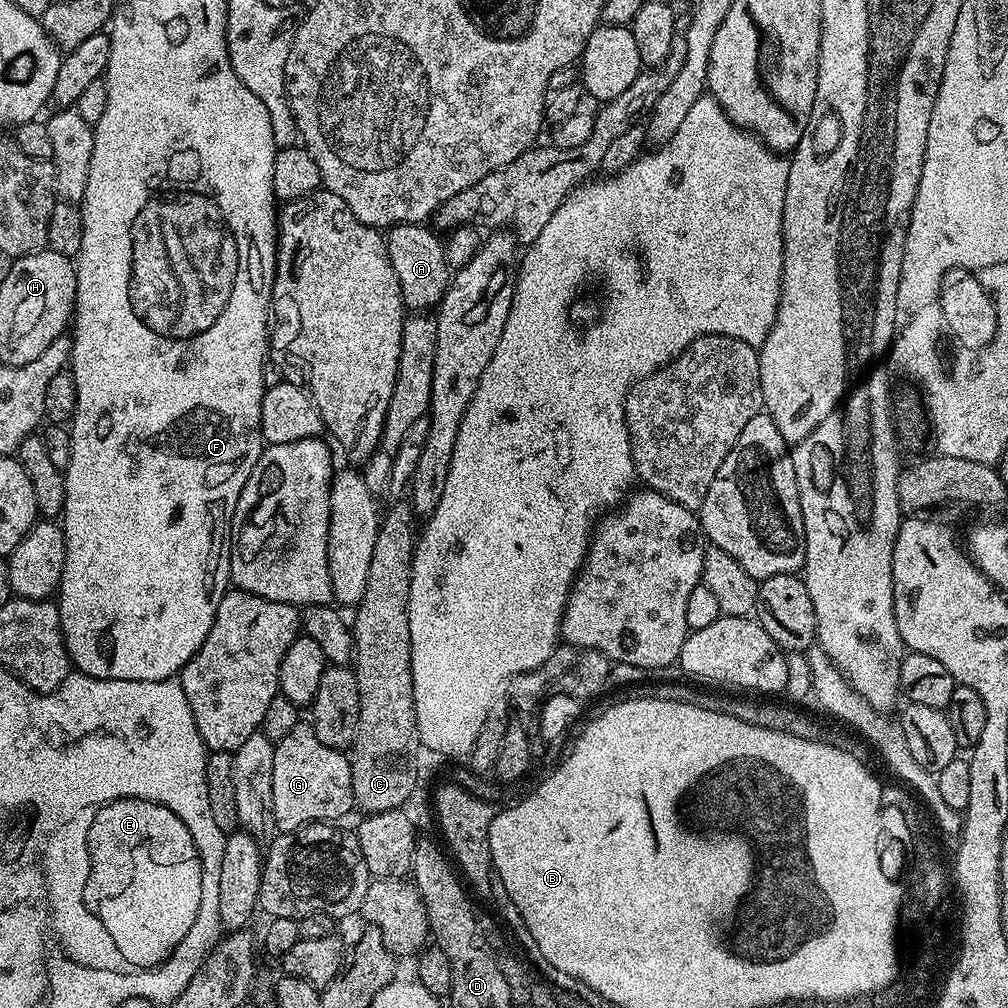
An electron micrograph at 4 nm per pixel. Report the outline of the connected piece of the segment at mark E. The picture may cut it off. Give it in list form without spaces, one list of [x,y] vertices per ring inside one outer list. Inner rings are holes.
[[[138,798],[127,799],[119,804],[112,804],[103,812],[95,828],[92,828],[92,855],[96,859],[96,872],[92,872],[92,882],[88,886],[88,900],[92,900],[92,905],[102,913],[104,921],[108,924],[108,929],[116,935],[116,941],[122,942],[122,950],[126,950],[126,955],[132,961],[149,966],[152,962],[159,961],[164,957],[165,952],[176,947],[178,941],[186,938],[186,929],[189,928],[193,917],[197,917],[197,909],[201,901],[201,869],[198,866],[199,852],[192,847],[192,835],[190,830],[174,814],[174,810],[157,808],[154,802],[149,800],[139,800]]]

